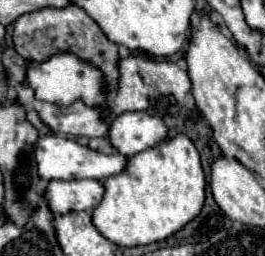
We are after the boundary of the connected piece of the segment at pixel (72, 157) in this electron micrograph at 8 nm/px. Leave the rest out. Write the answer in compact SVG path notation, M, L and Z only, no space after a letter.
M41 136L35 150L39 176L43 180L75 180L75 178L95 178L105 180L113 174L121 174L127 170L129 158L113 152L113 154L101 154L97 150L91 150L89 146L81 146L79 142L65 138L65 136Z

